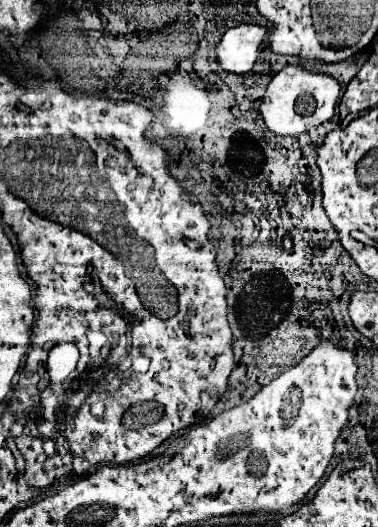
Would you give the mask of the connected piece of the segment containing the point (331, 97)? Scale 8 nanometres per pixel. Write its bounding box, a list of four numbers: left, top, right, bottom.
[261,64,341,136]

